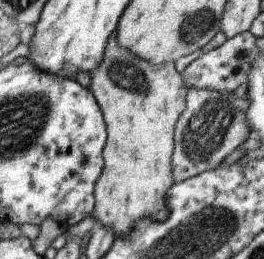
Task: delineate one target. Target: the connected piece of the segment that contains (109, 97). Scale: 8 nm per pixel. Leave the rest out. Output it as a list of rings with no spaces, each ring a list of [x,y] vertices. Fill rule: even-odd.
[[[116,31],[106,43],[100,67],[94,69],[89,77],[90,85],[87,88],[92,92],[103,115],[106,134],[101,151],[102,171],[93,187],[93,212],[98,224],[110,228],[115,238],[129,234],[133,230],[133,223],[140,218],[163,220],[168,215],[163,197],[166,190],[174,184],[170,173],[173,131],[185,106],[186,85],[176,71],[174,62],[153,64],[132,55],[124,47],[120,49],[116,43]]]

